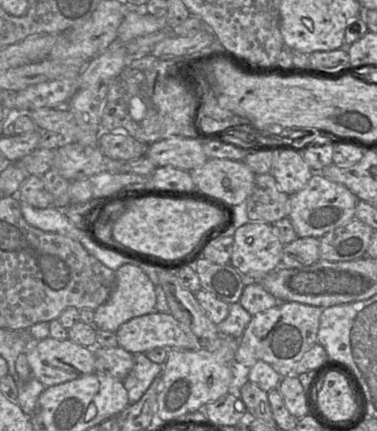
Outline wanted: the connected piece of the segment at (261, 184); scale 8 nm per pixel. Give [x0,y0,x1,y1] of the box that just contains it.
[246,173,289,224]

